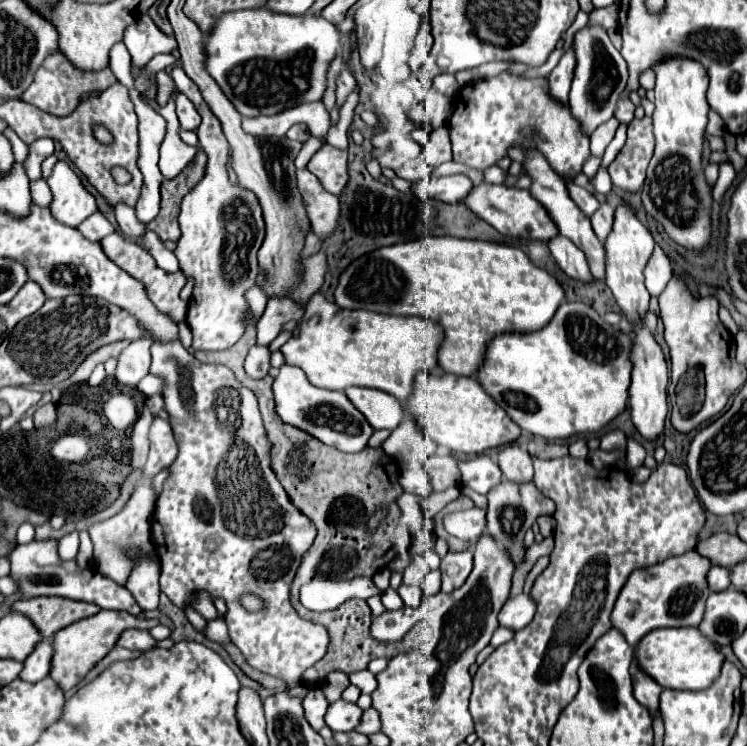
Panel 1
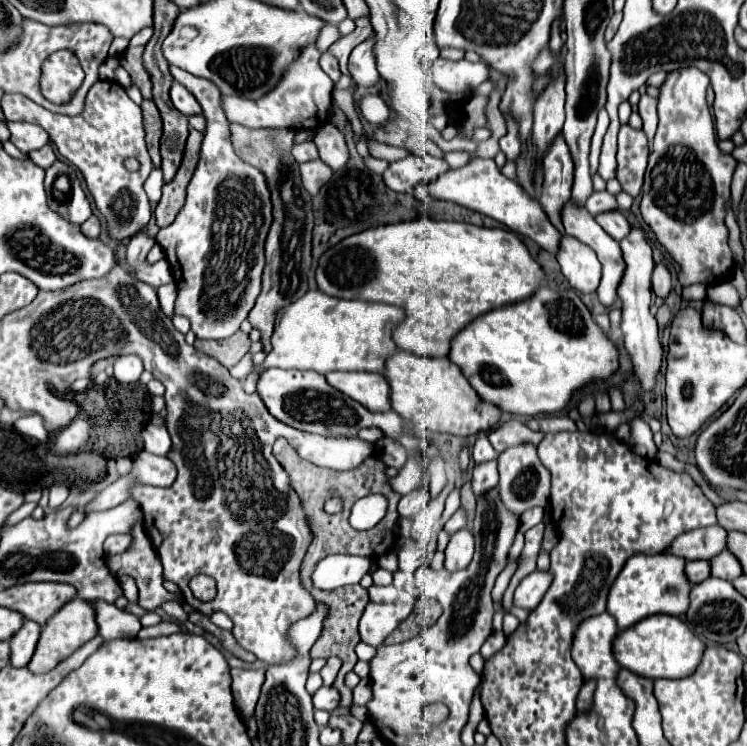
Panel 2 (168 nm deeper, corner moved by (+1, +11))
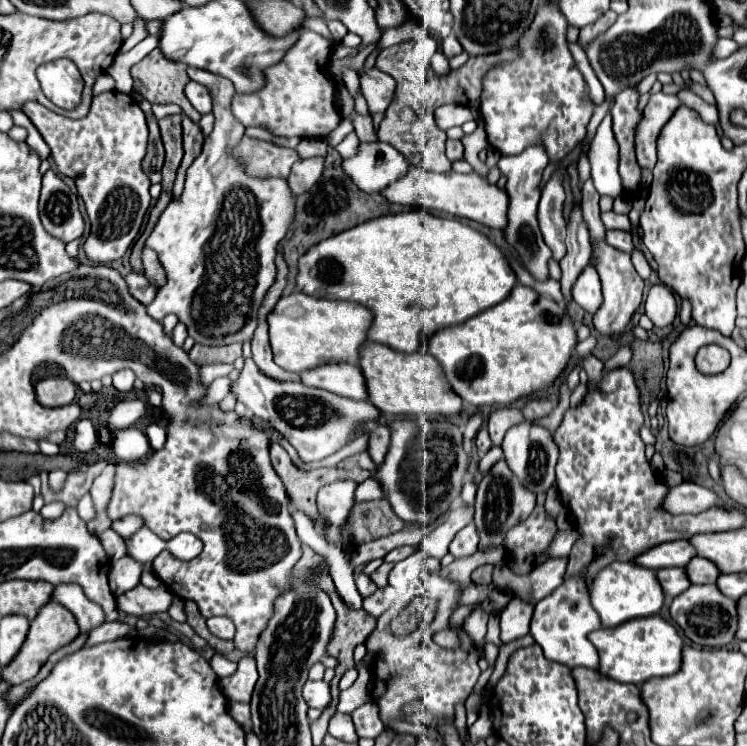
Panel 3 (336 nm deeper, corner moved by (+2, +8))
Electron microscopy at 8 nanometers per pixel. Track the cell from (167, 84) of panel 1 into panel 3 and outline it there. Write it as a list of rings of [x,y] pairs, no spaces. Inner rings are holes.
[[[142,100],[140,108],[146,114],[148,120],[148,128],[150,128],[150,140],[148,140],[148,154],[142,160],[142,170],[146,172],[146,176],[150,176],[152,182],[160,182],[162,180],[162,164],[164,164],[164,146],[160,140],[160,132],[158,132],[158,122],[150,110],[150,102]]]

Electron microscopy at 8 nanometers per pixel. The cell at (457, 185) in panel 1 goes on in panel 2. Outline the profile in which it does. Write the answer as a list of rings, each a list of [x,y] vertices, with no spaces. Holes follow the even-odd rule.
[[[409,155],[389,165],[389,169],[383,173],[383,181],[393,191],[409,193],[417,185],[431,183],[447,171],[449,171],[449,165],[445,159],[431,157],[431,155],[423,155],[423,157]]]

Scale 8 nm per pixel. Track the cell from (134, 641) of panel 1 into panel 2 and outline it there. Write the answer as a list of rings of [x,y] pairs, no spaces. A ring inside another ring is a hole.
[[[93,601],[97,609],[97,625],[99,625],[99,635],[105,641],[111,639],[133,639],[137,637],[141,629],[139,617],[133,613],[127,613],[123,609],[117,609],[111,603],[105,601]]]

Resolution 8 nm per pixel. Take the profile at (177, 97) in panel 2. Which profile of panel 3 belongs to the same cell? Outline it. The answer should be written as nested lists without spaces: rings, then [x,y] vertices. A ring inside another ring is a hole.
[[[190,82],[186,88],[186,96],[190,100],[190,104],[200,112],[200,114],[208,114],[212,112],[212,96],[206,90],[206,86],[198,84],[198,82]]]

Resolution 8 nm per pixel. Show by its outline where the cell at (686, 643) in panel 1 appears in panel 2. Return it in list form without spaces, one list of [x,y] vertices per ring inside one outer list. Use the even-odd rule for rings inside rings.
[[[667,614],[645,617],[633,629],[625,629],[617,635],[613,643],[613,655],[621,667],[649,677],[649,679],[683,679],[695,673],[703,659],[705,643],[679,619]]]

